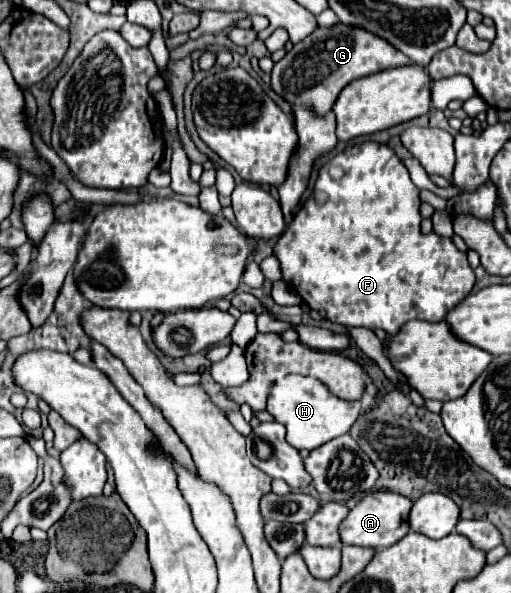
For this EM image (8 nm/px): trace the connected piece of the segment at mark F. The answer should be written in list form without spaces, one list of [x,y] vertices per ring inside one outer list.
[[[367,141],[367,143],[361,143],[361,145],[347,147],[343,153],[333,157],[325,167],[321,167],[319,179],[317,179],[315,189],[313,189],[313,195],[299,207],[293,223],[285,229],[285,233],[279,237],[277,245],[273,247],[273,255],[277,257],[277,261],[281,265],[283,281],[289,283],[289,285],[295,285],[295,281],[299,281],[299,291],[297,293],[301,295],[301,299],[311,309],[325,309],[327,311],[327,319],[331,323],[337,323],[337,325],[343,325],[343,327],[385,329],[389,335],[395,335],[399,331],[399,327],[405,325],[409,319],[425,319],[429,323],[443,321],[447,311],[453,309],[465,295],[469,295],[469,291],[471,291],[471,287],[475,283],[473,269],[467,263],[467,255],[463,251],[459,251],[449,237],[441,237],[437,233],[429,233],[429,235],[421,233],[419,205],[421,205],[419,189],[411,183],[407,167],[403,165],[401,159],[397,159],[397,155],[393,153],[393,149],[389,145]]]

